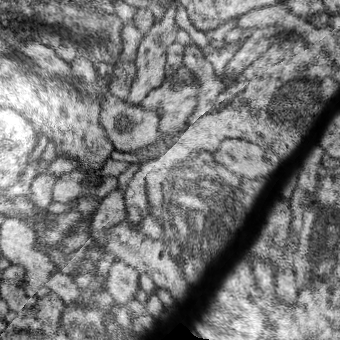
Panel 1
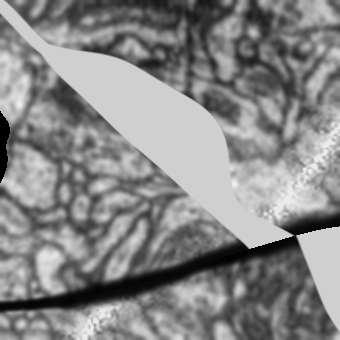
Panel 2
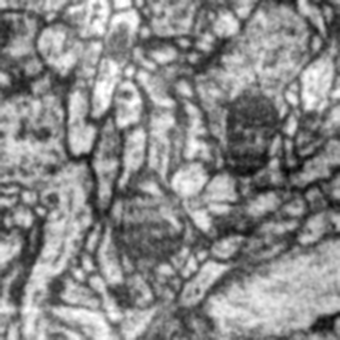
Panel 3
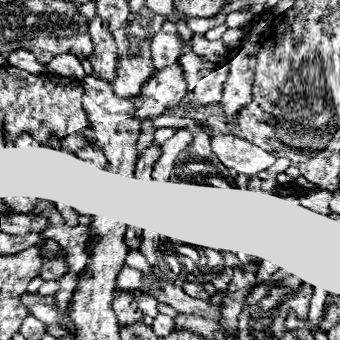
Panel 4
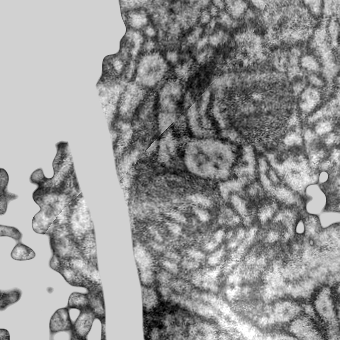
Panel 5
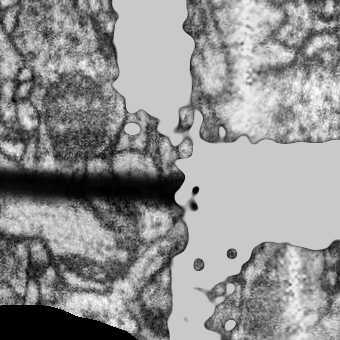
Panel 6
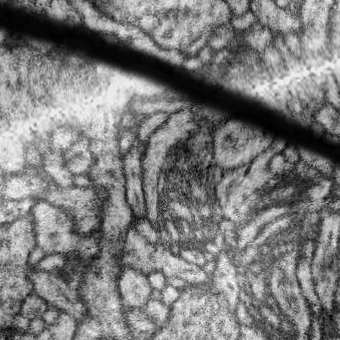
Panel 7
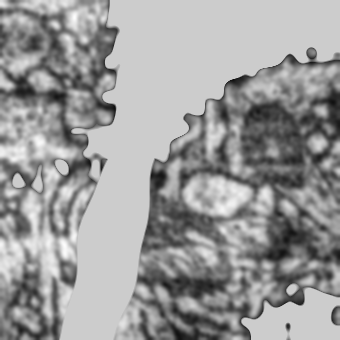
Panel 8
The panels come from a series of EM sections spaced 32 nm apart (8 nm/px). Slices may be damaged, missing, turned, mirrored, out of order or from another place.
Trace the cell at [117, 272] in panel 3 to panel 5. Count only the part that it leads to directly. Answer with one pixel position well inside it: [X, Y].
[82, 225]

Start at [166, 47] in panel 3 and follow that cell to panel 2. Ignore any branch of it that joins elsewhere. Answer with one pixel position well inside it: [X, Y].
[246, 50]

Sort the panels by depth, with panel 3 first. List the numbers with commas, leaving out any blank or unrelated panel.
3, 6, 5, 8, 4, 7, 1, 2

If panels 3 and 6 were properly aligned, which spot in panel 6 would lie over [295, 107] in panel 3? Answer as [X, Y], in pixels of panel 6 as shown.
[22, 95]

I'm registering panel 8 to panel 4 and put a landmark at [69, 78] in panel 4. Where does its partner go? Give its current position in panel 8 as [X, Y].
[50, 94]

